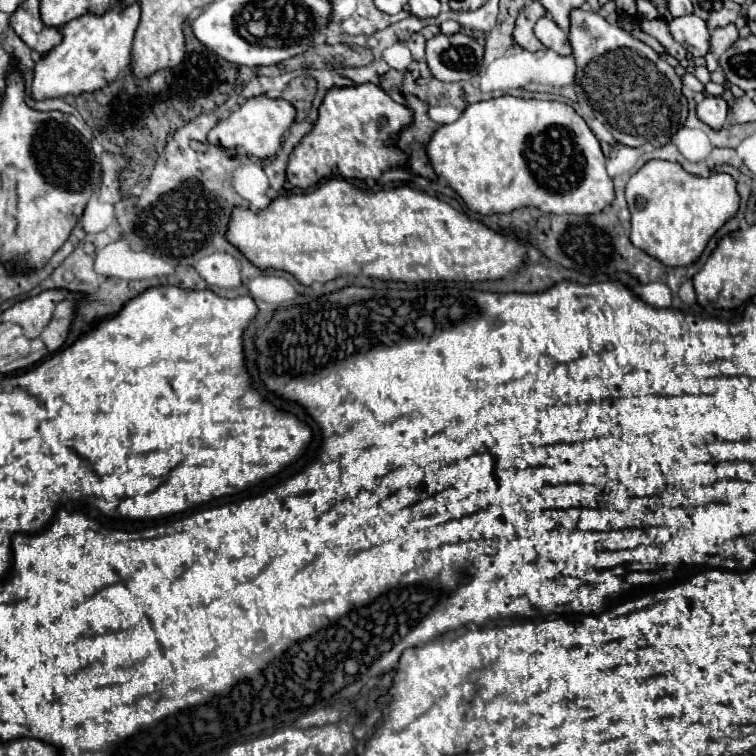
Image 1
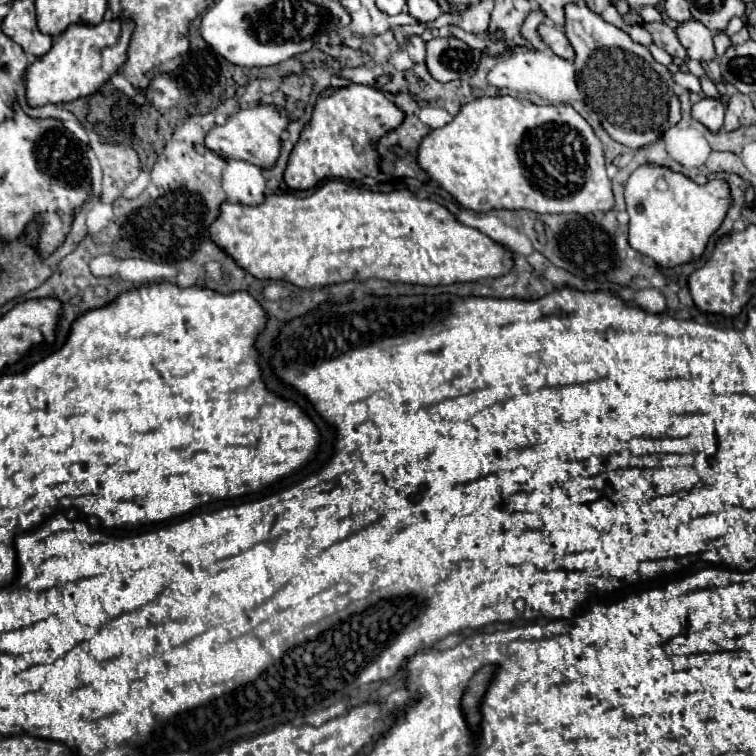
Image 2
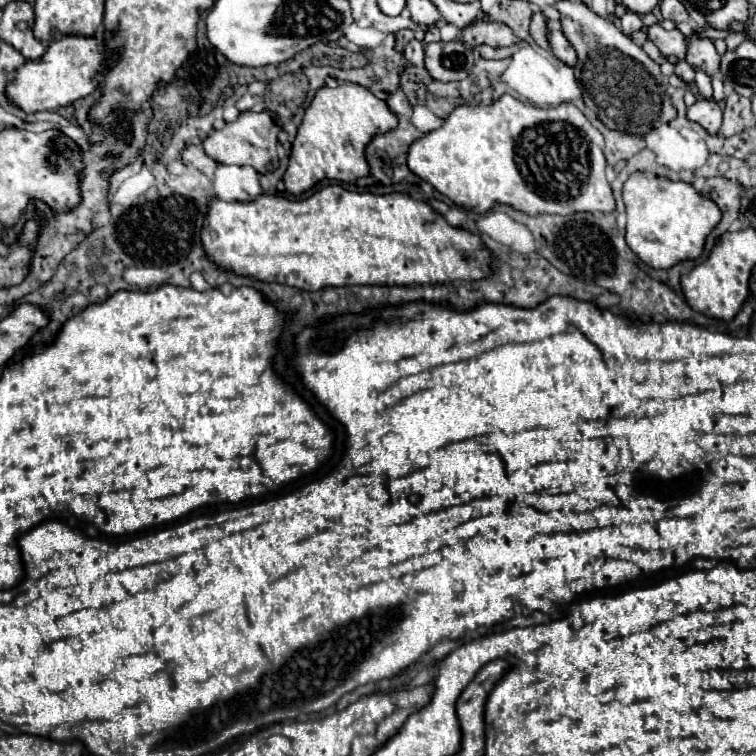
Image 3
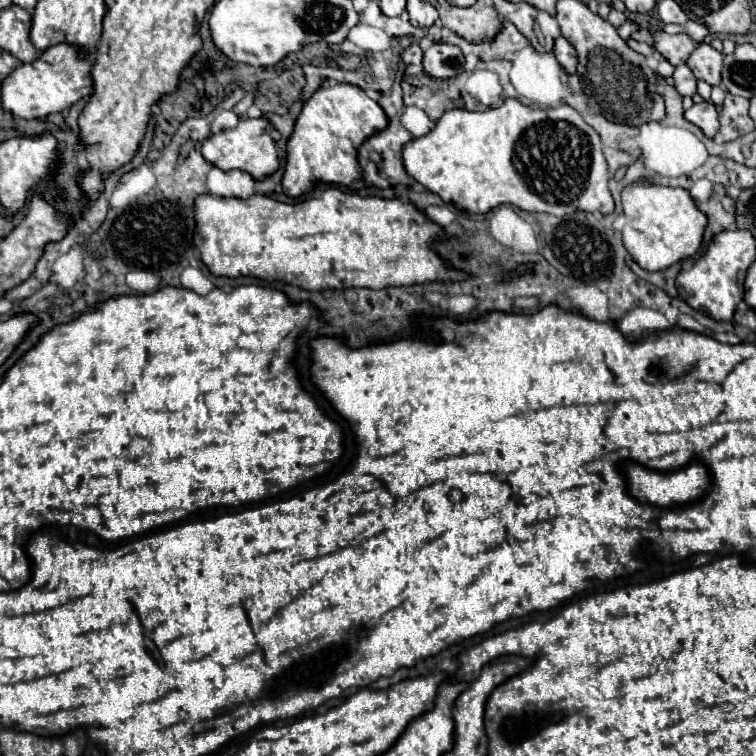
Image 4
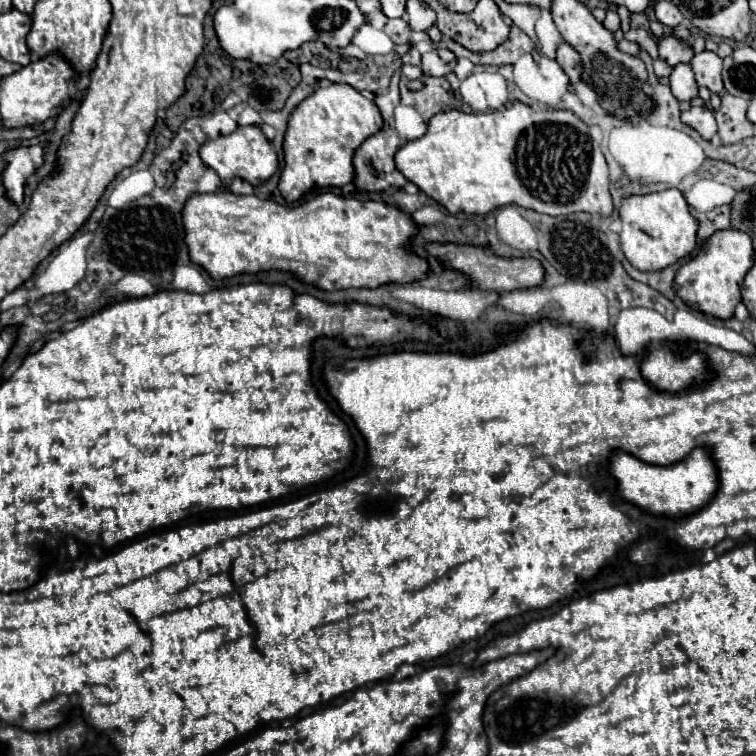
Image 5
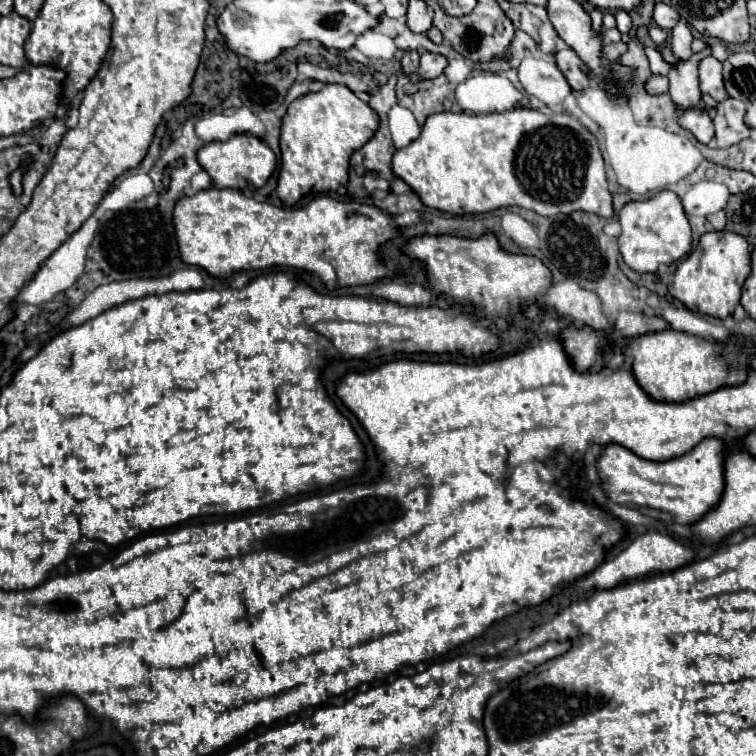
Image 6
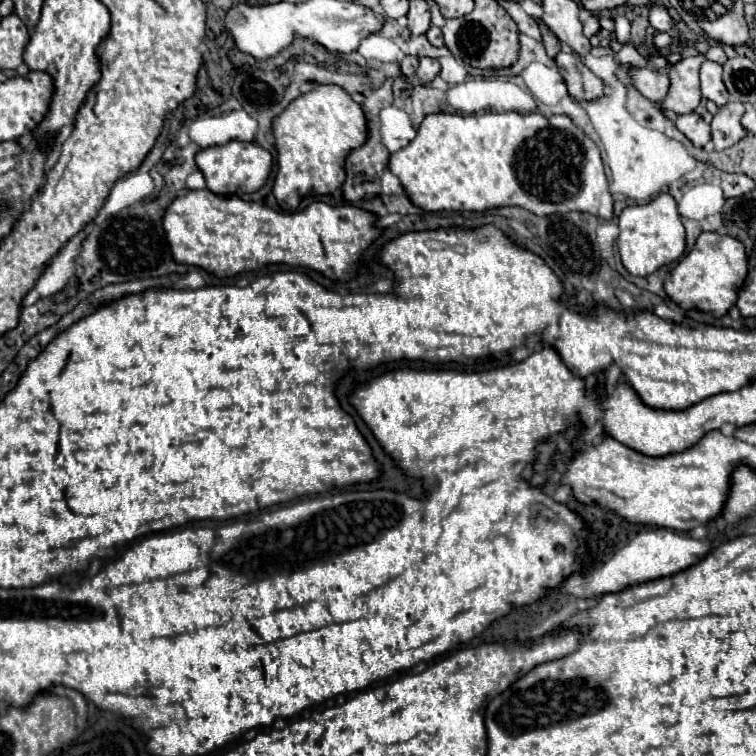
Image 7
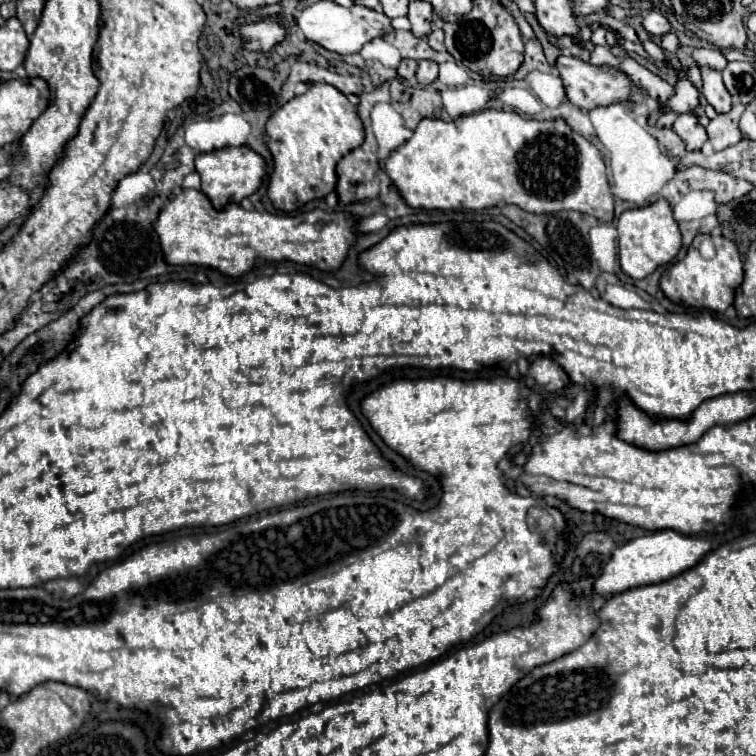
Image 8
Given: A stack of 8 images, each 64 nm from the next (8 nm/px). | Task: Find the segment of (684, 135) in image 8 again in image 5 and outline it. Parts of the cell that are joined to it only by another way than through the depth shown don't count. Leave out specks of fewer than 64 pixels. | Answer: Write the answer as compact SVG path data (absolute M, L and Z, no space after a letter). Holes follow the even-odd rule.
M692 106L690 110L682 112L682 122L696 128L704 140L710 140L716 134L716 118L708 106Z

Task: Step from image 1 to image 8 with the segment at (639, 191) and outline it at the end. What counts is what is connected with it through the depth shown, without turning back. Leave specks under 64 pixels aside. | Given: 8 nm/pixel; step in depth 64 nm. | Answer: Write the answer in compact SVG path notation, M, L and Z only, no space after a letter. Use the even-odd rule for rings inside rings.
M658 198L654 204L644 208L632 208L618 218L618 256L622 270L634 278L646 278L658 266L670 264L682 248L682 234L676 218L672 216L672 206L666 198Z

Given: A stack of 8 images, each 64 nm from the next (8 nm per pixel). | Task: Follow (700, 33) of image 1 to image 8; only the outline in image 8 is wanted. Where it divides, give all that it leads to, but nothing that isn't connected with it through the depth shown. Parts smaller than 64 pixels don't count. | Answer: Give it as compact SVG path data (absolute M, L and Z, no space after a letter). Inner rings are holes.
M702 66L700 72L702 72L702 96L708 100L708 104L716 108L716 112L728 112L732 102L728 90L724 88L722 72L708 66Z

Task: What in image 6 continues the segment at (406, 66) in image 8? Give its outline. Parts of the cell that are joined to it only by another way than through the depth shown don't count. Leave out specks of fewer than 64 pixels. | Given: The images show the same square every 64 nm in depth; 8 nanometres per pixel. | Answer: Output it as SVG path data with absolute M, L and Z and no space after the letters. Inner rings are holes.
M406 52L404 58L402 58L402 70L410 76L418 70L418 62L420 62L420 56L418 52Z

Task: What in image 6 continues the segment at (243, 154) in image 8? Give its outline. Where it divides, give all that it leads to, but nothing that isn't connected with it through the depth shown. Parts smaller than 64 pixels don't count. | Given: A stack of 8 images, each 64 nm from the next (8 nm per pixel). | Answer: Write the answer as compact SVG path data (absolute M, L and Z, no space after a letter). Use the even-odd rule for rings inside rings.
M234 134L226 142L208 142L198 150L200 166L210 174L214 188L262 188L276 168L276 156L262 138L252 134Z

